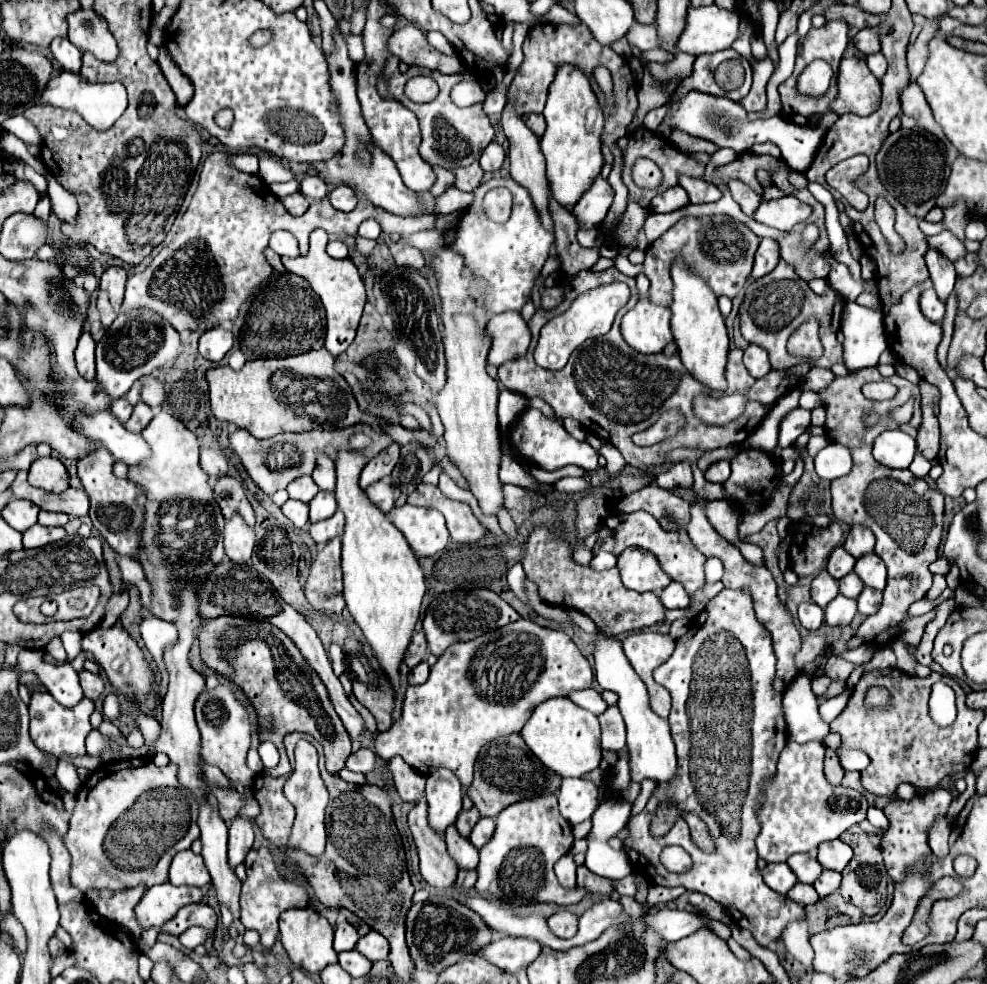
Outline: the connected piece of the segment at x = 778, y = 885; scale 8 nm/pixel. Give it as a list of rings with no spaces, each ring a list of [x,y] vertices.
[[[779,862],[779,864],[767,864],[763,868],[763,880],[775,892],[787,894],[795,886],[797,876],[791,872],[791,868],[785,862]]]

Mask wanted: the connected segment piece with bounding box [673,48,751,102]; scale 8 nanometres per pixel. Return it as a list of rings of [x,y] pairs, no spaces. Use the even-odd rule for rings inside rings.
[[[723,50],[723,52],[715,52],[715,54],[703,54],[695,60],[693,64],[693,74],[689,78],[685,78],[683,82],[678,86],[676,93],[673,95],[673,100],[678,100],[681,96],[689,92],[689,90],[699,90],[699,92],[707,92],[707,94],[715,94],[715,96],[725,96],[725,98],[731,98],[731,100],[739,100],[743,98],[747,92],[749,92],[749,86],[751,86],[751,72],[749,76],[745,76],[745,84],[737,90],[723,90],[717,86],[715,78],[713,78],[713,72],[715,68],[723,62],[723,60],[729,60],[729,58],[741,58],[735,50]]]

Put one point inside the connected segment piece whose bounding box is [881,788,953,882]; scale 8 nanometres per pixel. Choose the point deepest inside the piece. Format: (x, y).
(905, 842)

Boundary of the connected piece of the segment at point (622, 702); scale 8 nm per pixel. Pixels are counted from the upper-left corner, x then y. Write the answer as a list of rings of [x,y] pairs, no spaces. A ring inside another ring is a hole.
[[[599,632],[595,638],[595,678],[601,684],[603,690],[613,690],[619,696],[619,710],[623,714],[623,720],[627,724],[627,748],[631,752],[629,768],[631,768],[631,780],[643,782],[643,780],[655,780],[655,782],[669,782],[675,776],[677,770],[677,754],[675,744],[669,734],[669,724],[665,718],[659,718],[649,708],[649,696],[647,688],[641,682],[641,678],[631,668],[627,656],[623,654],[621,642]]]

